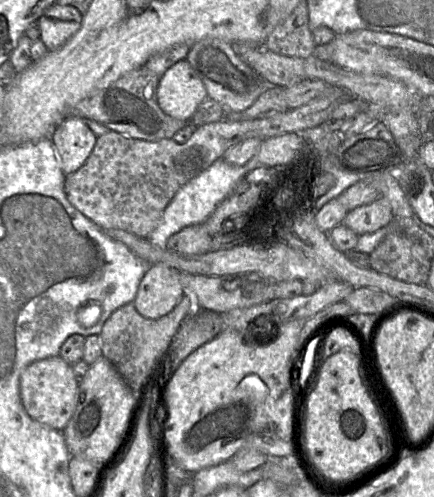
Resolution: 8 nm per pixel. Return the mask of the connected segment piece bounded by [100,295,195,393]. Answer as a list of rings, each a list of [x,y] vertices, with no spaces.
[[[183,295],[176,307],[159,319],[142,317],[132,302],[118,308],[106,321],[100,334],[102,354],[114,365],[134,393],[145,382],[156,363],[167,354],[181,325],[194,310],[194,302]]]

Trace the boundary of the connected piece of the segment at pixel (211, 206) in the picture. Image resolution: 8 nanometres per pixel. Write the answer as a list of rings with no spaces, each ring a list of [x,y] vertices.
[[[256,155],[250,159],[250,161],[248,161],[245,165],[242,166],[237,166],[237,165],[233,165],[230,164],[228,162],[226,162],[223,158],[216,160],[210,167],[208,167],[206,170],[204,170],[202,173],[200,173],[198,176],[194,177],[193,179],[191,179],[190,181],[188,181],[186,184],[184,184],[178,191],[177,193],[174,195],[173,199],[171,200],[171,202],[168,204],[168,206],[166,207],[166,209],[164,210],[164,213],[162,215],[162,218],[157,226],[157,228],[149,235],[149,237],[147,238],[152,244],[162,248],[162,249],[166,249],[166,245],[167,245],[167,241],[168,239],[178,233],[179,231],[181,231],[182,229],[184,229],[185,227],[188,226],[192,226],[192,225],[196,225],[196,224],[202,224],[204,223],[204,221],[209,218],[209,216],[213,213],[213,211],[215,210],[215,208],[217,207],[217,205],[222,202],[236,187],[236,185],[243,179],[243,177],[245,175],[247,175],[250,171],[252,171],[253,169],[256,169],[258,167],[267,167],[267,166],[260,166],[259,161],[257,160]]]

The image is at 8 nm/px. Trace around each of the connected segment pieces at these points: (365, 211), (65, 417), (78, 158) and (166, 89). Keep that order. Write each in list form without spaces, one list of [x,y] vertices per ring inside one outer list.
[[[378,198],[371,204],[349,210],[341,224],[345,225],[358,236],[373,233],[392,220],[392,208],[385,198]]]
[[[60,356],[30,364],[20,378],[20,397],[26,412],[36,421],[63,431],[72,418],[78,402],[77,381],[72,365]]]
[[[71,116],[58,126],[51,141],[57,149],[62,170],[67,176],[84,165],[96,145],[97,136],[85,119]]]
[[[181,60],[168,69],[158,86],[160,108],[167,115],[183,121],[190,121],[207,98],[202,79],[187,60]]]

